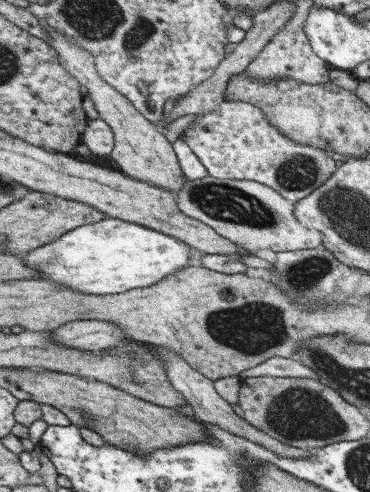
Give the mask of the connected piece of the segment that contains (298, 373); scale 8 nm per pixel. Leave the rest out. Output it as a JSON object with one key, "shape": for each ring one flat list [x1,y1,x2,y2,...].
{"shape":[[274,357,274,359,266,359,266,363,260,363,256,367,252,367,250,371,242,371,238,375,240,379,246,377,290,377,290,379,318,379,318,375,308,369,306,365,298,363,298,361,290,361,284,357]]}

